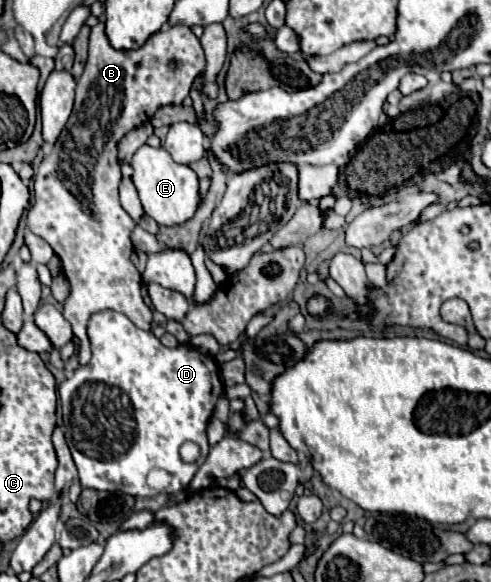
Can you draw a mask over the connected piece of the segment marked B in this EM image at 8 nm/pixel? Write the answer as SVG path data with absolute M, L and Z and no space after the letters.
M103 24L91 28L89 34L89 56L85 62L85 70L77 80L75 92L75 108L67 122L67 128L61 132L59 142L53 146L51 154L41 162L39 172L33 178L33 202L27 210L27 226L41 236L53 252L61 258L63 272L71 284L71 294L65 300L63 316L71 324L73 334L79 342L79 364L89 362L89 338L85 332L85 324L93 312L99 310L115 310L125 314L137 328L151 328L149 306L141 296L141 274L131 262L133 244L129 240L131 230L135 228L135 220L123 210L119 202L119 182L121 170L117 162L117 142L141 122L149 120L157 112L157 108L167 104L181 104L189 96L189 88L193 84L193 76L197 72L205 72L205 54L197 40L197 36L181 24L165 26L137 50L115 50L105 32Z

